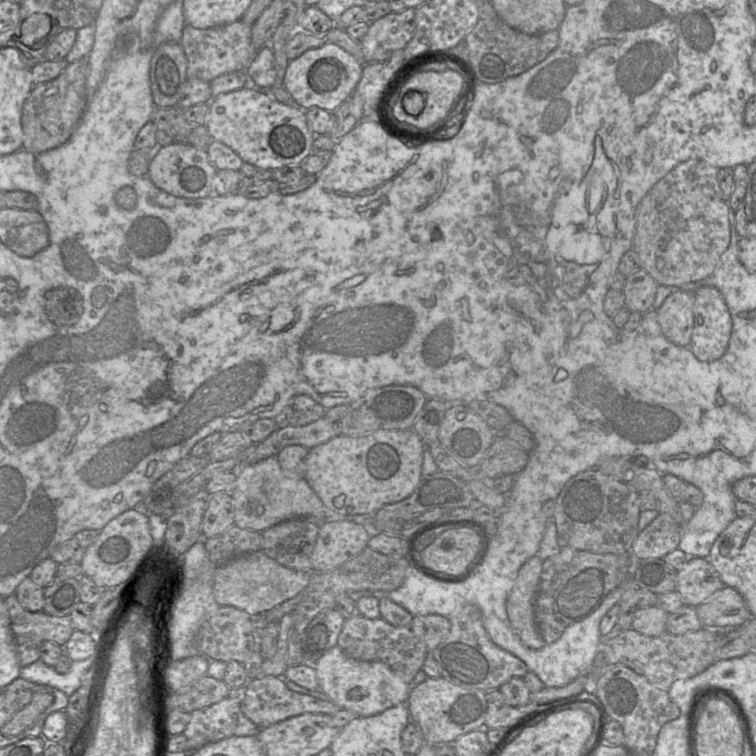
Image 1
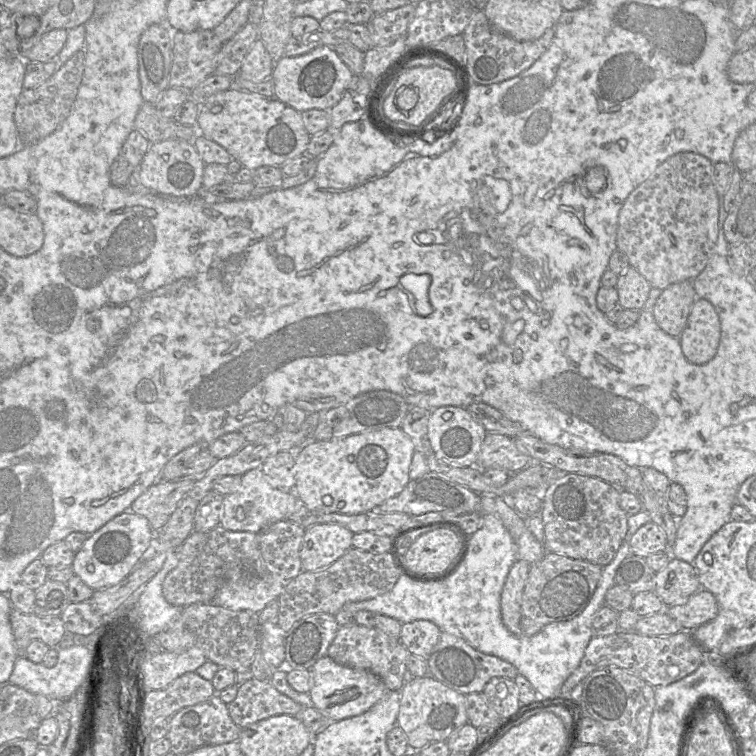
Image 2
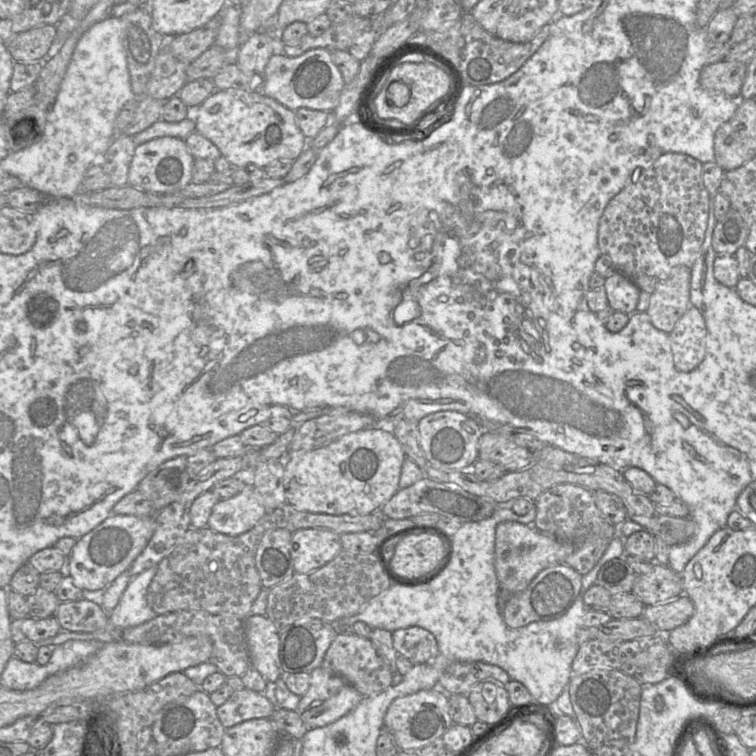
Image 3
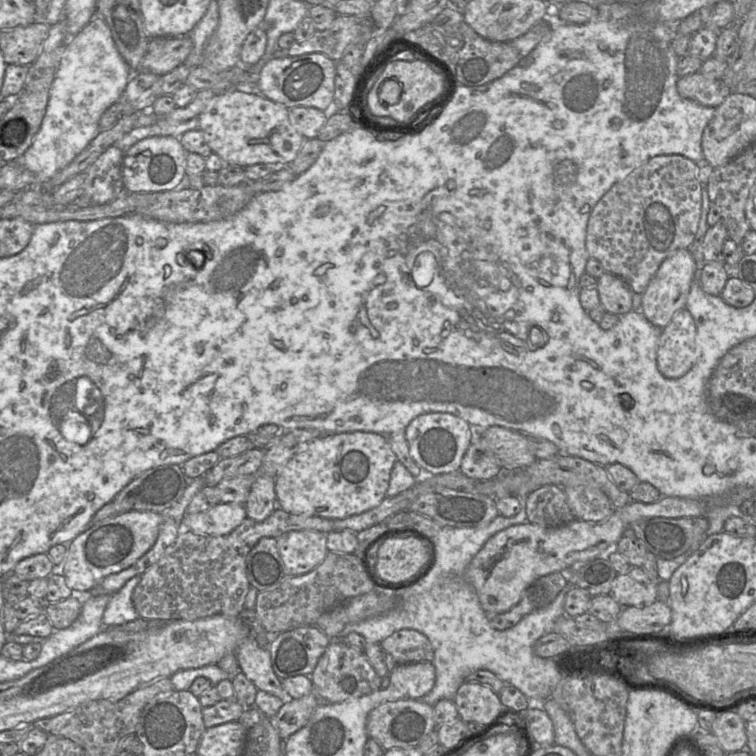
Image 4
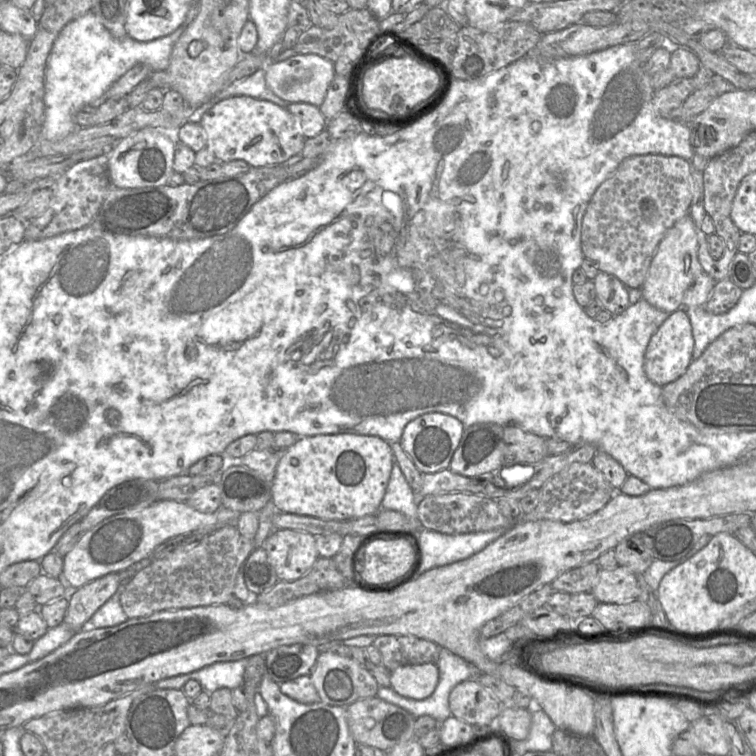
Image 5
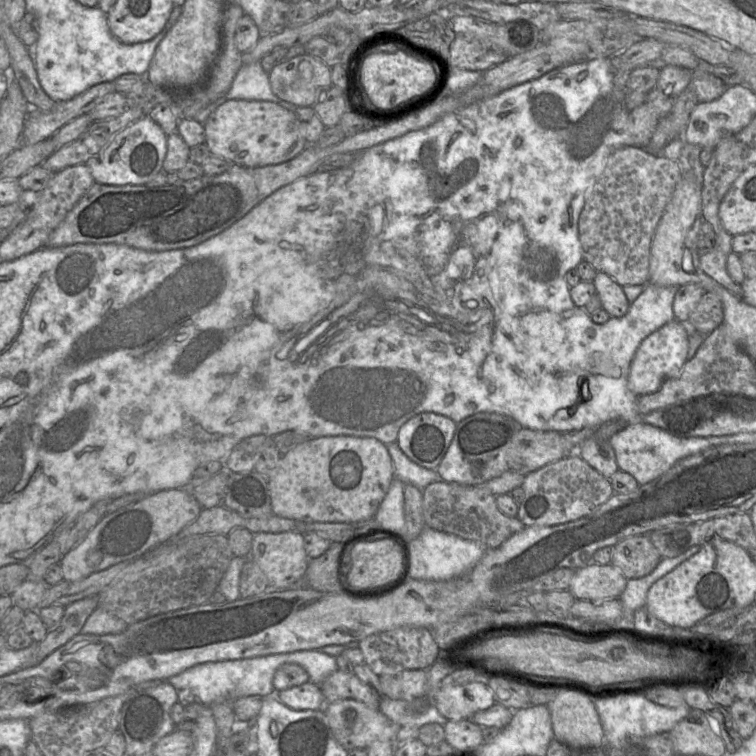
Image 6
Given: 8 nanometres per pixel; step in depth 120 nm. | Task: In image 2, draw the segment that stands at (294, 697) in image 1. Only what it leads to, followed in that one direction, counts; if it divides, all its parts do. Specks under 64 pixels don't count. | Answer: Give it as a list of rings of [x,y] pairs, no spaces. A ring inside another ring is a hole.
[[[252,678],[238,687],[236,698],[227,707],[234,723],[245,728],[275,715],[295,716],[307,706],[282,694],[269,681]]]

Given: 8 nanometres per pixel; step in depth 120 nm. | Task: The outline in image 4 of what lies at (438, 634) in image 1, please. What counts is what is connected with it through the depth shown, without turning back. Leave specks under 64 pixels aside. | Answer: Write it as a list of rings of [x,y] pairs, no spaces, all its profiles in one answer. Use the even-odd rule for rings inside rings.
[[[401,629],[380,642],[397,664],[432,662],[434,650],[430,640],[423,633],[413,629]]]

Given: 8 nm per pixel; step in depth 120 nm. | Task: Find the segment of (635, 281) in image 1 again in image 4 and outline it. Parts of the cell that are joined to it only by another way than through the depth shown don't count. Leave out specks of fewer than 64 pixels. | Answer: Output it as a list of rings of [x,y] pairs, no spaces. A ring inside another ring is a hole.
[[[605,272],[597,279],[600,305],[607,313],[622,316],[632,311],[633,291],[619,277]]]

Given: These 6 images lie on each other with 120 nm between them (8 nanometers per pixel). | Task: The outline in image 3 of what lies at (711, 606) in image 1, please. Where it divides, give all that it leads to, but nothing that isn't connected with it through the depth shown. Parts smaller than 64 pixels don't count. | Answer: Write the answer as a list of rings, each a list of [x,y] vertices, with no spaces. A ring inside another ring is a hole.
[[[682,593],[672,600],[645,606],[641,617],[655,625],[659,631],[671,631],[687,622],[693,613],[693,602]]]

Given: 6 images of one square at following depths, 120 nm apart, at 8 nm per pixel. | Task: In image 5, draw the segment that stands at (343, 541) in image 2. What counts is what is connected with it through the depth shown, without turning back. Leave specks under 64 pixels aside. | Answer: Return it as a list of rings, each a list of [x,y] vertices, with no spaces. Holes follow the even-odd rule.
[[[292,529],[274,530],[263,542],[280,581],[303,577],[319,558],[315,536]]]

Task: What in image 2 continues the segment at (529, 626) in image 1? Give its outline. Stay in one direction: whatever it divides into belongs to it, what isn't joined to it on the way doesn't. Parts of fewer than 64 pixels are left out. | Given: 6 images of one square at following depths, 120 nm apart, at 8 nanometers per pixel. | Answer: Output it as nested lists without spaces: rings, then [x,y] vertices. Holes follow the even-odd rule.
[[[517,559],[509,570],[501,593],[502,621],[505,627],[515,635],[522,635],[521,597],[530,568],[531,563]]]

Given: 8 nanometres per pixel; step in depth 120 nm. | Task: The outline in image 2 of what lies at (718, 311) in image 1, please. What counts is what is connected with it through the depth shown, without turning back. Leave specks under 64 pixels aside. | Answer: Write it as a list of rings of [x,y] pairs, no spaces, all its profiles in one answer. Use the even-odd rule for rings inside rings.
[[[697,298],[678,337],[685,358],[696,365],[709,362],[717,353],[720,338],[721,325],[716,309],[709,301]]]

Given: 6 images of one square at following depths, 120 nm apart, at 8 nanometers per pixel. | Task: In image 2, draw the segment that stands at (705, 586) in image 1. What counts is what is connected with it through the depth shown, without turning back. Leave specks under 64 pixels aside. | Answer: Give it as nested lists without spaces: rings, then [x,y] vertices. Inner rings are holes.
[[[674,558],[670,560],[663,570],[656,572],[653,591],[663,601],[666,607],[685,604],[689,598],[700,589],[703,588],[700,584],[697,572],[691,563]]]

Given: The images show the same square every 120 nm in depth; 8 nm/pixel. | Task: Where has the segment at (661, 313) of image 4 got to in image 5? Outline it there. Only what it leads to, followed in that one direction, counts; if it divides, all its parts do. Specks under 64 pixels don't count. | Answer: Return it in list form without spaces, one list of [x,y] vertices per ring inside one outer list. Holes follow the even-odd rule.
[[[690,215],[677,221],[660,241],[643,285],[640,290],[642,298],[653,307],[672,313],[682,308],[685,293],[694,280],[700,276],[703,269],[698,260],[698,243],[700,231],[695,226]]]

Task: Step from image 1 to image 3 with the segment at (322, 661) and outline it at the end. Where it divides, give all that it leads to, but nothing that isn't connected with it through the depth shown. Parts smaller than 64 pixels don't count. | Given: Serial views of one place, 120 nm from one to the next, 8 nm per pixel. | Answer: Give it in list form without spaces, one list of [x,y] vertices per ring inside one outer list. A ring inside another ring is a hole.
[[[317,667],[310,674],[310,687],[295,709],[309,729],[338,720],[353,710],[364,697],[326,667]]]

